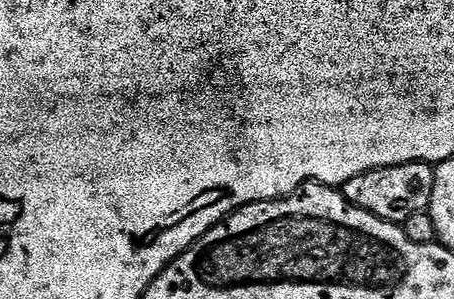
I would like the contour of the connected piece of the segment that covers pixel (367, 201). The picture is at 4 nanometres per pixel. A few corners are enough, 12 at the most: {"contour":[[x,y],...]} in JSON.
{"contour":[[406,163],[361,173],[343,196],[401,225],[430,208],[435,167]]}

